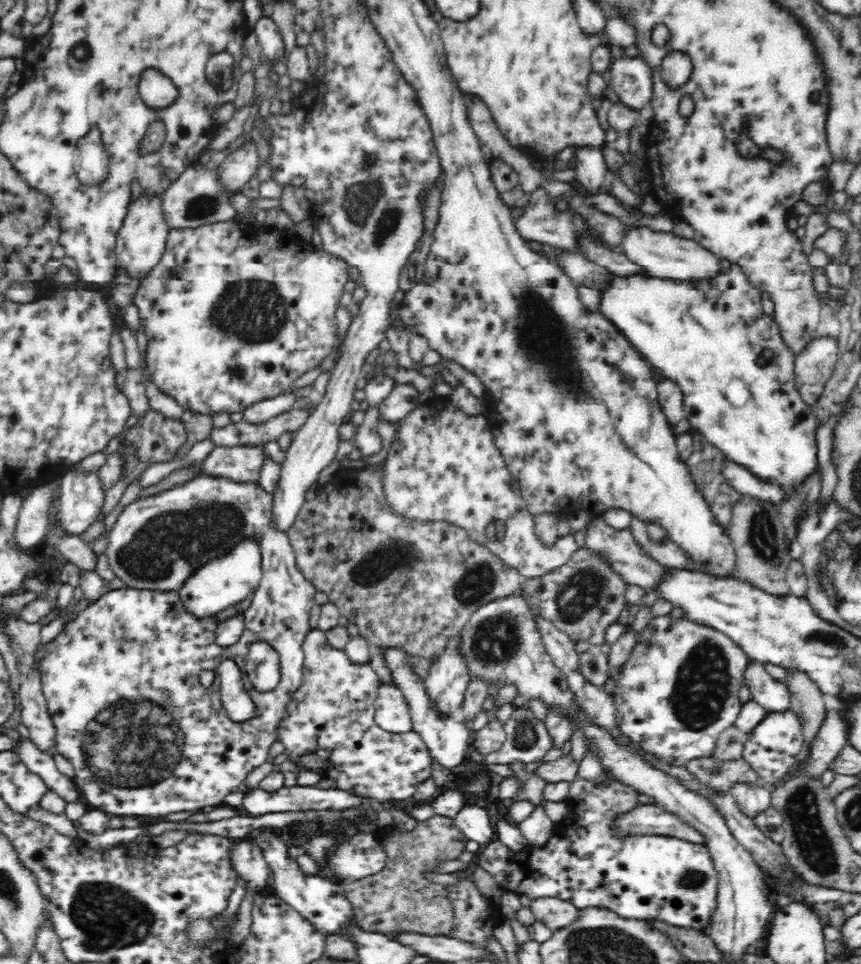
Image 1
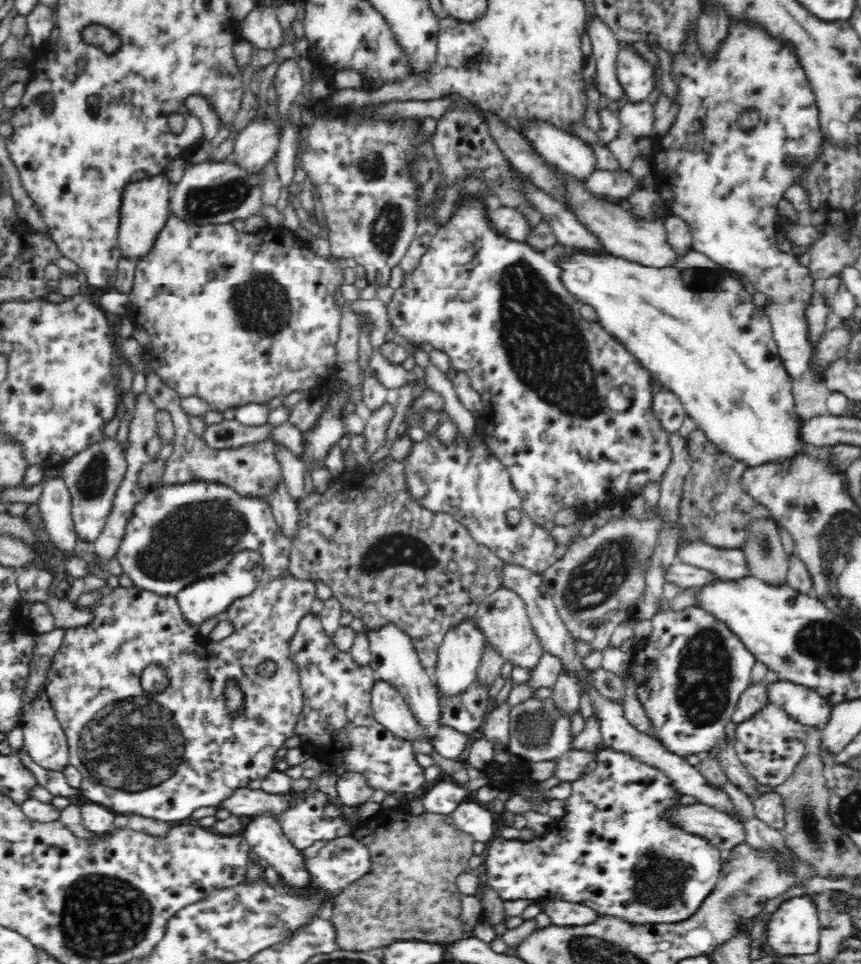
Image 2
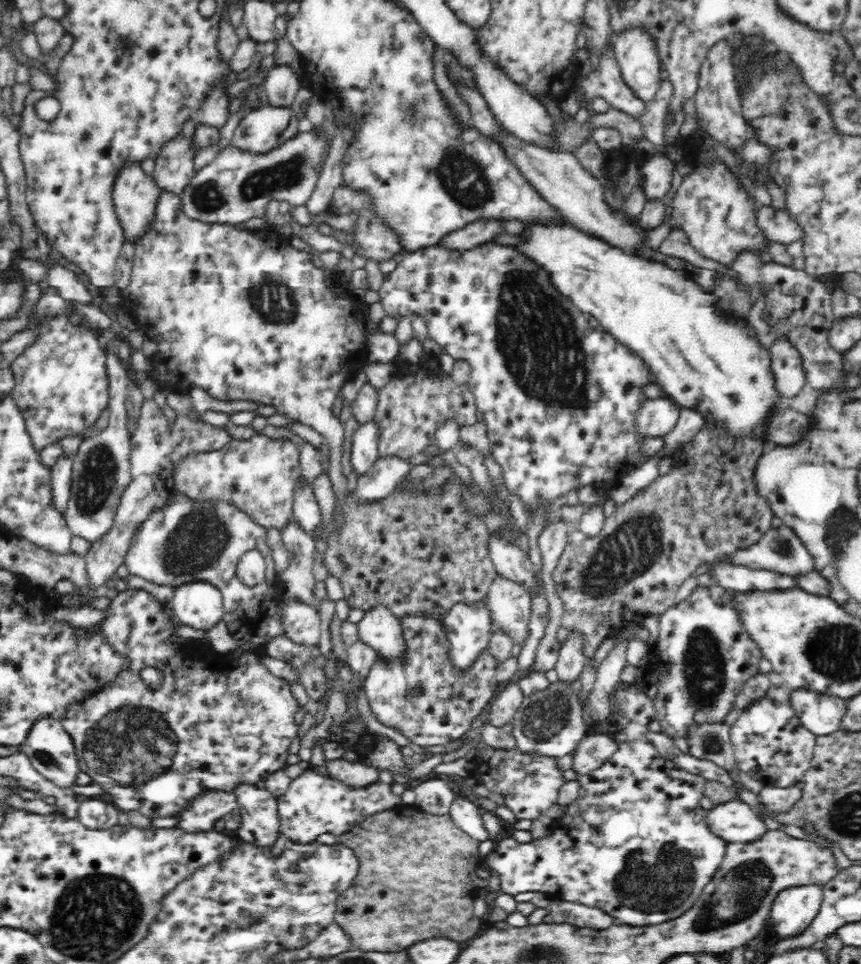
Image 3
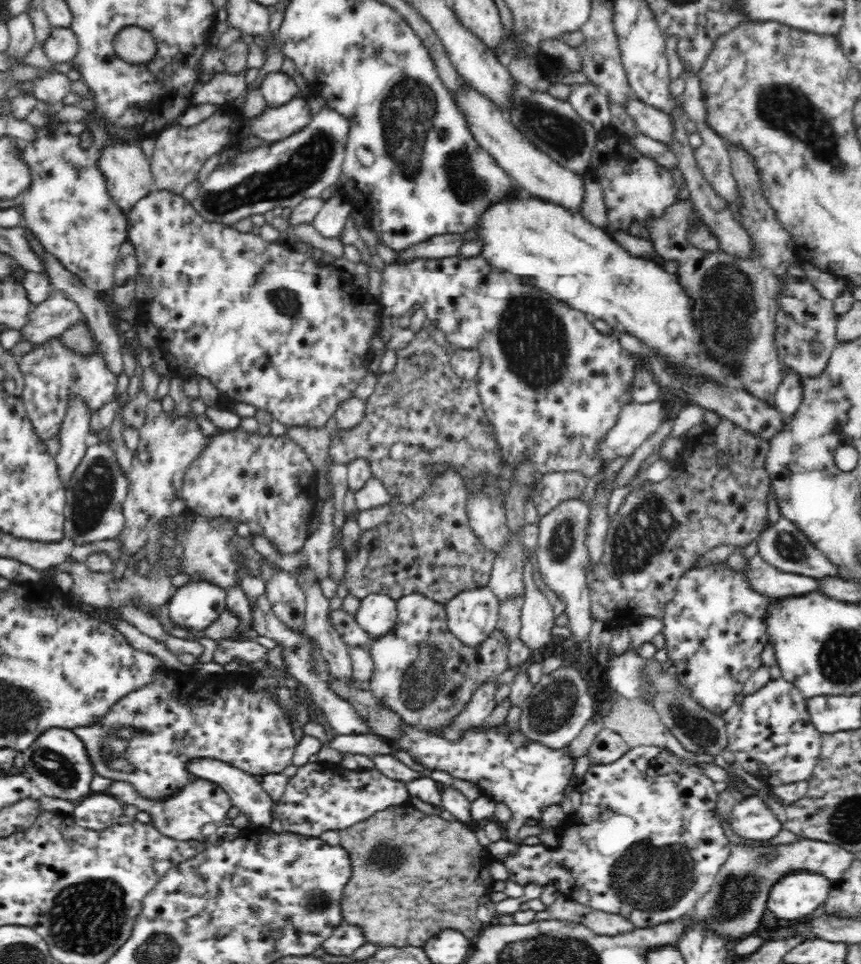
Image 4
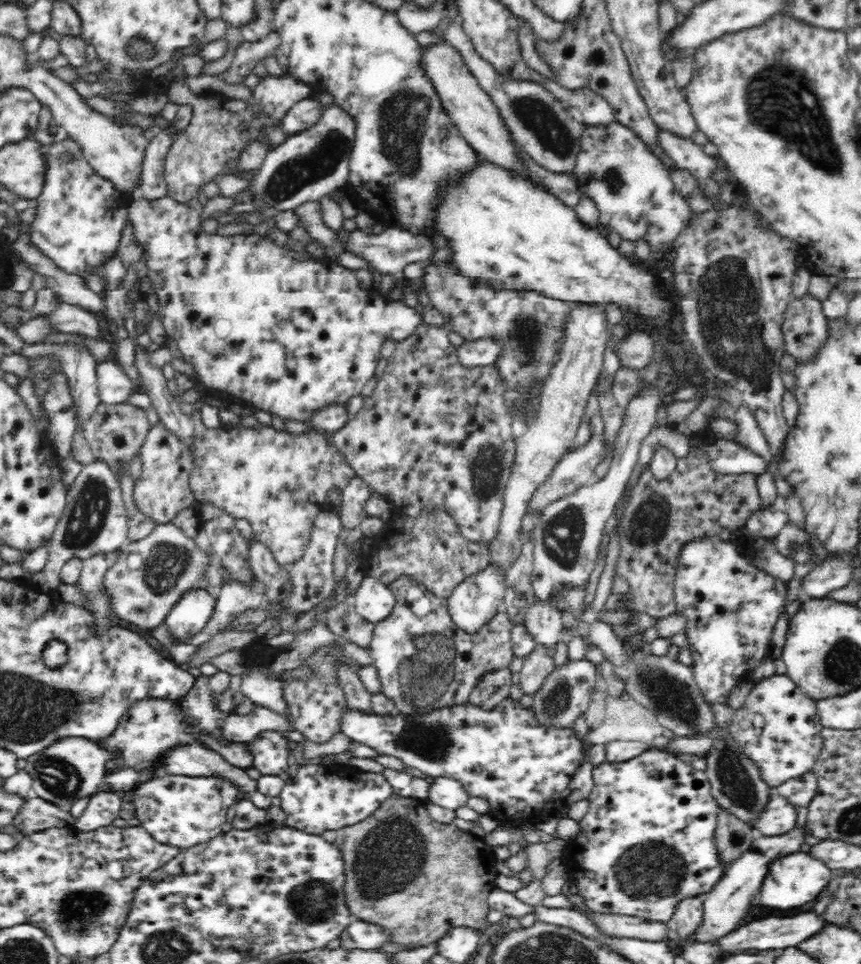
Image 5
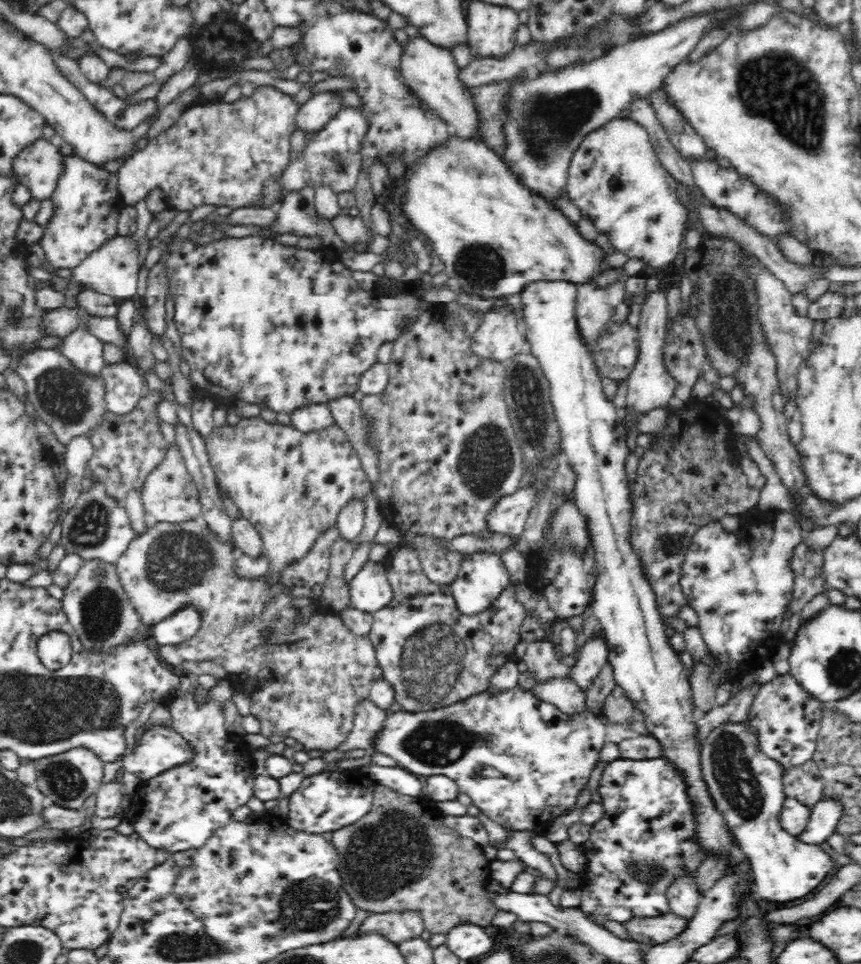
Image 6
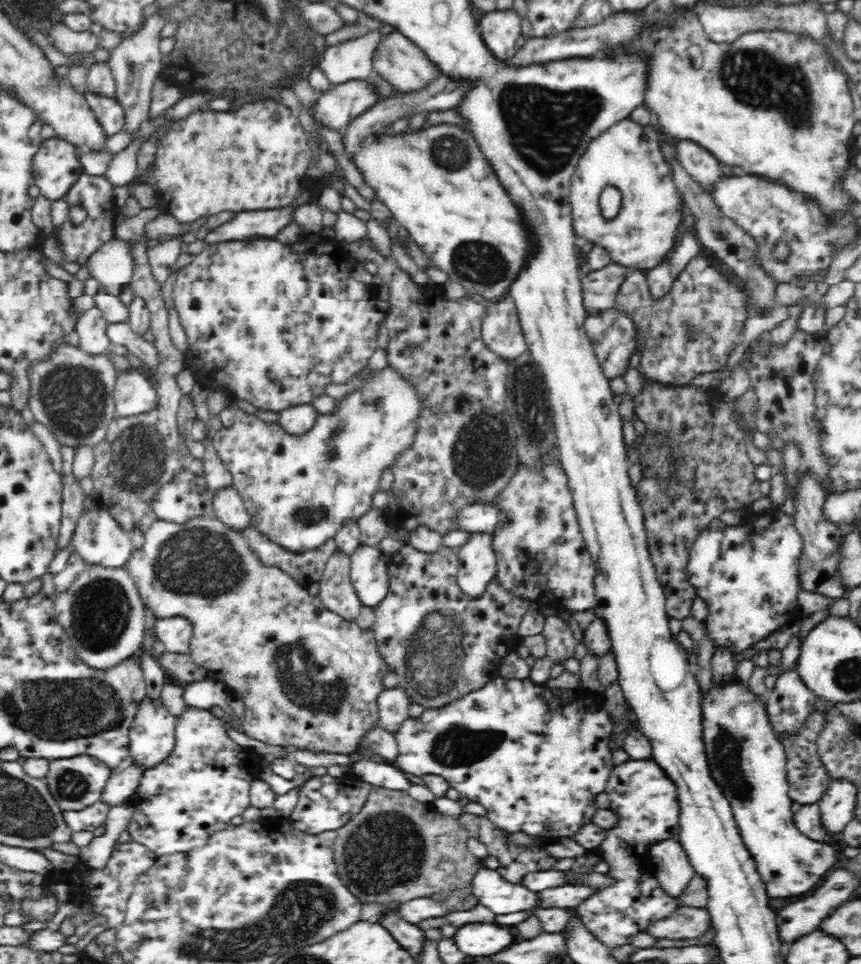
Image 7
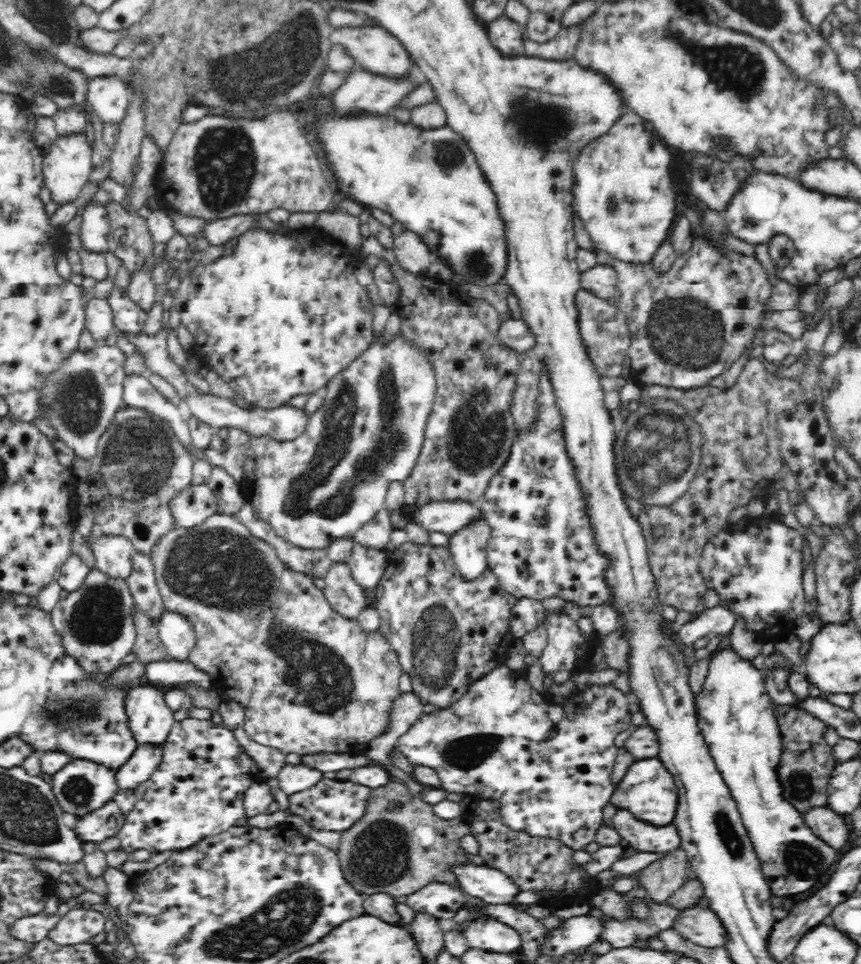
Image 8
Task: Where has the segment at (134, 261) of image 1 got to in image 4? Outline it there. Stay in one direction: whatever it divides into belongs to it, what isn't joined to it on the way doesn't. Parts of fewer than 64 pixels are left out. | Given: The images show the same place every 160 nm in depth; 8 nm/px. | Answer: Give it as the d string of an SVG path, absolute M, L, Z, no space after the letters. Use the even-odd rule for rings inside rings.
M122 138L112 139L100 152L95 160L96 168L105 176L107 182L107 191L114 198L120 207L124 208L125 214L127 209L134 206L144 195L147 195L154 189L153 174L151 171L151 160L146 158L146 154L138 143L130 143L130 141L122 141Z

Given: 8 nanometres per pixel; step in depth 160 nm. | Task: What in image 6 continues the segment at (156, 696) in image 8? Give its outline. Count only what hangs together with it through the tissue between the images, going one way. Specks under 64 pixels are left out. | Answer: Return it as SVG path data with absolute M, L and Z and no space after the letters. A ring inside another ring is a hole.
M164 724L148 726L132 752L122 760L122 771L132 772L142 782L187 761L193 750L184 738Z

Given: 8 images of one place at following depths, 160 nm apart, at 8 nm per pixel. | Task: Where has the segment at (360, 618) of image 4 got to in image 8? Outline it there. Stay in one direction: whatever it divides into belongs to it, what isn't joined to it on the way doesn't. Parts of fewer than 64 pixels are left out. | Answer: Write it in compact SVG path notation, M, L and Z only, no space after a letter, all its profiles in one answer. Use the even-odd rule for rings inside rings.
M354 540L347 565L356 583L364 587L364 590L373 590L387 564L387 556L383 551L367 548Z

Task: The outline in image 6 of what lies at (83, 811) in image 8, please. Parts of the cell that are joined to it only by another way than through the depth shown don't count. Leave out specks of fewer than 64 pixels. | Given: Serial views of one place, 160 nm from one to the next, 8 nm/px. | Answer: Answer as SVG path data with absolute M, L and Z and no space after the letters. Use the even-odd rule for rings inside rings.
M76 748L64 754L36 760L35 785L47 796L49 803L69 809L82 809L84 802L104 782L104 762L87 748Z

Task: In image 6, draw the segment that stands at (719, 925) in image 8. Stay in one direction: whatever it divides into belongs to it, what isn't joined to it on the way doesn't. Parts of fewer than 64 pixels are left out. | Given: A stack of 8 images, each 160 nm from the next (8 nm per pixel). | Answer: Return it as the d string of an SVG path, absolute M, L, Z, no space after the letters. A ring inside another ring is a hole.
M672 912L660 917L640 918L630 921L625 926L628 935L638 943L650 945L664 944L664 942L676 938L684 933L691 922L691 918L685 918Z

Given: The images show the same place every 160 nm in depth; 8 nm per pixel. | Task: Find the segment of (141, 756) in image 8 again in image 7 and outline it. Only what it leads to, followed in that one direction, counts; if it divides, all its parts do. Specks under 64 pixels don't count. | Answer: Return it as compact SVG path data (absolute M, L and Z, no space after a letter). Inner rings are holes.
M126 757L118 766L111 769L111 775L104 786L102 801L110 806L123 803L138 789L142 776L146 772L146 765L136 761L134 757Z

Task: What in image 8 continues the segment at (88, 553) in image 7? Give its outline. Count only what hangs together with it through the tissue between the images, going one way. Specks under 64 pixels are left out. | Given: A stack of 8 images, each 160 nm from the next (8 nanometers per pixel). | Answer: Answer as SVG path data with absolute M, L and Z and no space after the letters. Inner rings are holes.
M96 530L88 546L102 574L113 580L127 580L132 572L132 558L135 554L130 540L121 535L105 536Z

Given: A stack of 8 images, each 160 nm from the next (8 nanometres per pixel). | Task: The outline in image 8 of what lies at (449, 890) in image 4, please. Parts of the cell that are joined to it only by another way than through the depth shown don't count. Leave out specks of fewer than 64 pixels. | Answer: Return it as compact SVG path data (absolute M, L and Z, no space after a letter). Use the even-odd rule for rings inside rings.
M392 779L384 786L371 789L370 800L368 800L368 806L366 806L364 816L360 818L360 820L356 822L352 828L350 828L350 830L341 833L339 847L336 851L338 853L338 858L340 859L340 865L342 865L345 878L350 885L354 887L355 890L360 891L361 894L370 896L372 894L378 894L379 892L385 892L386 894L390 894L392 897L408 896L408 894L412 894L412 892L416 892L416 890L424 888L427 882L444 881L450 884L454 883L455 886L458 886L456 877L453 876L449 868L454 863L470 862L468 859L468 853L466 853L466 851L464 851L464 849L460 846L460 839L466 834L470 834L470 823L467 819L462 816L448 819L436 816L432 810L432 804L428 804L426 801L414 796L414 794L408 790L408 787L406 787L406 785L404 785L404 783L400 780Z

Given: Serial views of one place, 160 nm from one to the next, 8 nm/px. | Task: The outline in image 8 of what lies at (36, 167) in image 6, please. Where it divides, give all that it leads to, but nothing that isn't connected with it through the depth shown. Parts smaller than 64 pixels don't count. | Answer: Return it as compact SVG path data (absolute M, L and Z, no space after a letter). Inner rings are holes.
M85 133L59 136L51 144L49 151L43 156L42 172L44 175L43 184L50 190L54 202L61 205L62 203L69 203L76 200L86 182L90 180L90 174L94 172L92 146L86 140Z

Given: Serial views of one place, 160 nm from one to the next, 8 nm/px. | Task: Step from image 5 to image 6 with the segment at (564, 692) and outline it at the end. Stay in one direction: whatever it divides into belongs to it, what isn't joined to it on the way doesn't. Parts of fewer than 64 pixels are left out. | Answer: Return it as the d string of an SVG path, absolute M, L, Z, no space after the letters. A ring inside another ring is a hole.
M590 636L580 649L570 677L586 690L586 687L598 676L600 669L608 663L609 648L606 639Z

